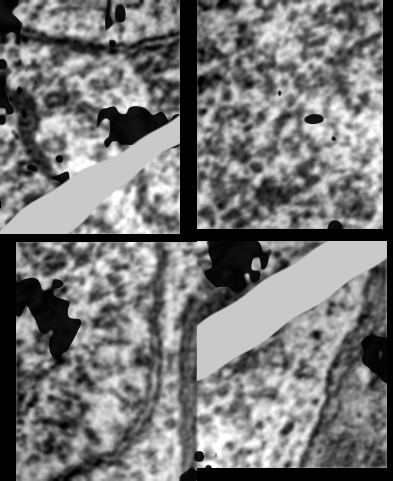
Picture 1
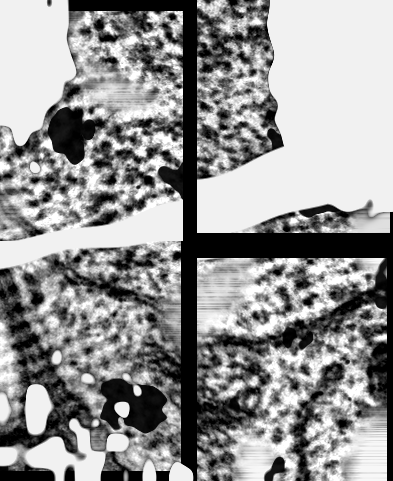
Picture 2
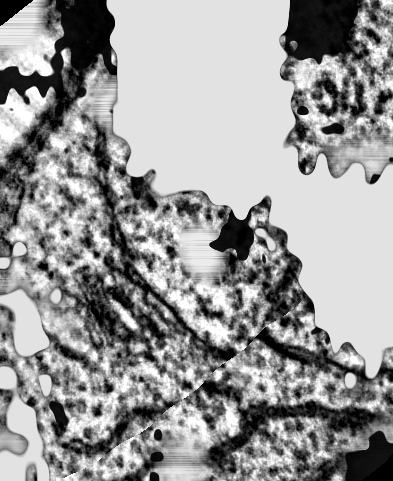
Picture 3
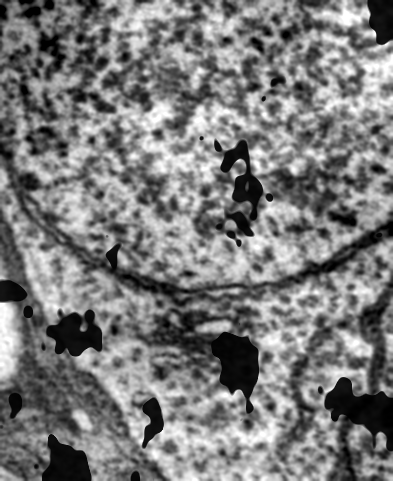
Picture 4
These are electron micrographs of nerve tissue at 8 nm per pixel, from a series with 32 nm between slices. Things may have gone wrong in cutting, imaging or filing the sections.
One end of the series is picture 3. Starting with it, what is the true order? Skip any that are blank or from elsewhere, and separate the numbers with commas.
3, 4, 1, 2

